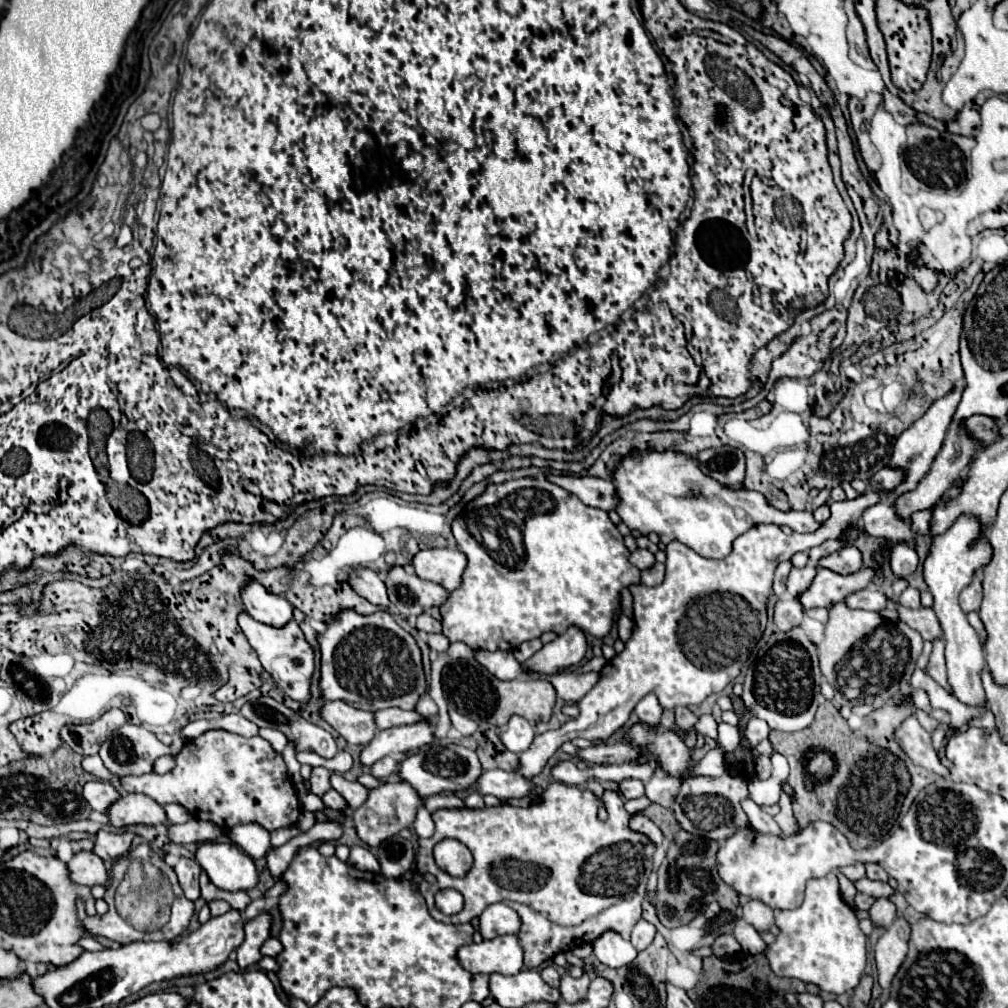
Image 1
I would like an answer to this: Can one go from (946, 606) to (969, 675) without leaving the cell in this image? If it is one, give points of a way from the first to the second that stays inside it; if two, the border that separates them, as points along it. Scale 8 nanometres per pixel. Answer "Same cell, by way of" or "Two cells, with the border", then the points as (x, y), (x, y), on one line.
Same cell, by way of (970, 639)

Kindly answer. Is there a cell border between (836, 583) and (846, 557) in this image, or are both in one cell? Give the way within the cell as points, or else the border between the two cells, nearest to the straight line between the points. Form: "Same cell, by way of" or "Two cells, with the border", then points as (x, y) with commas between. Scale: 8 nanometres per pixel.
Two cells, with the border (818, 567), (828, 568), (833, 570), (833, 572), (837, 572), (837, 574), (844, 575), (854, 574), (863, 567)

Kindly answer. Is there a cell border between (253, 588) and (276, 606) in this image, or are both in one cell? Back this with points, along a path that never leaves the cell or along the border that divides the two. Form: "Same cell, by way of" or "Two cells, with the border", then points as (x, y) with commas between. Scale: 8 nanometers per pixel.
Same cell, by way of (263, 600)

